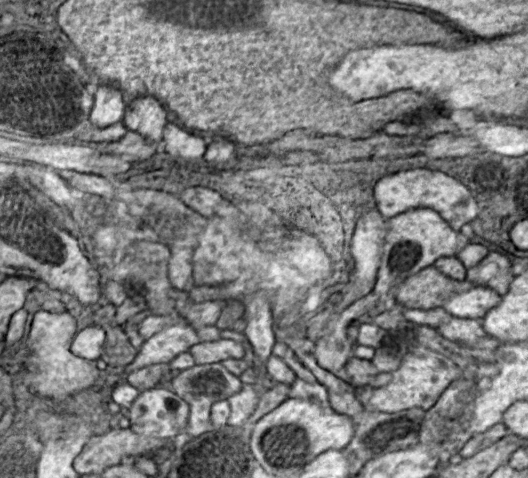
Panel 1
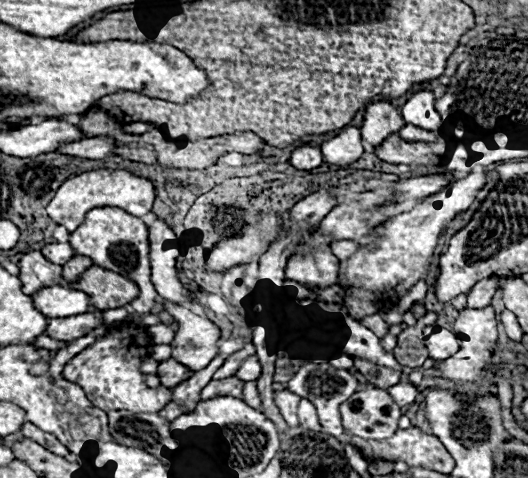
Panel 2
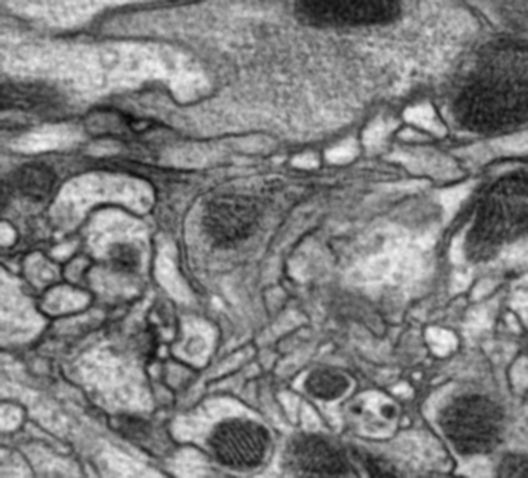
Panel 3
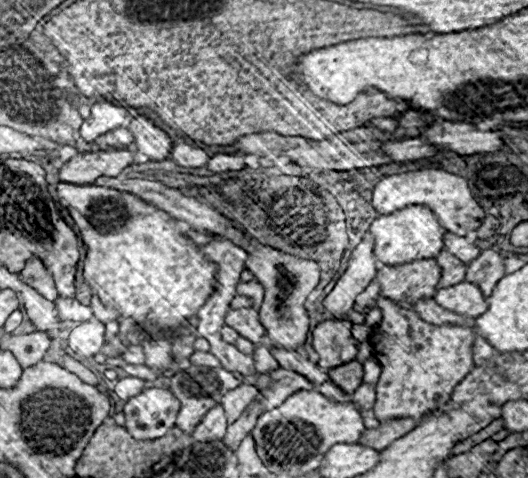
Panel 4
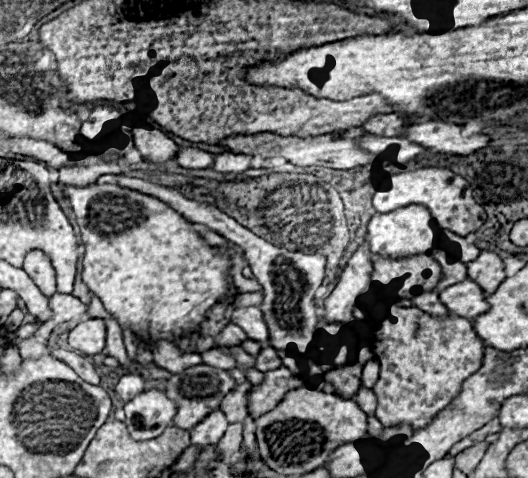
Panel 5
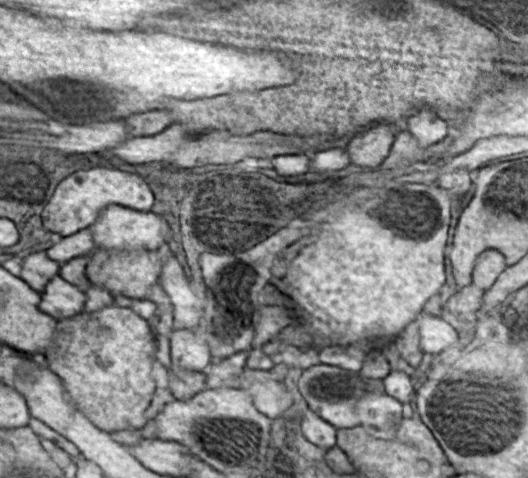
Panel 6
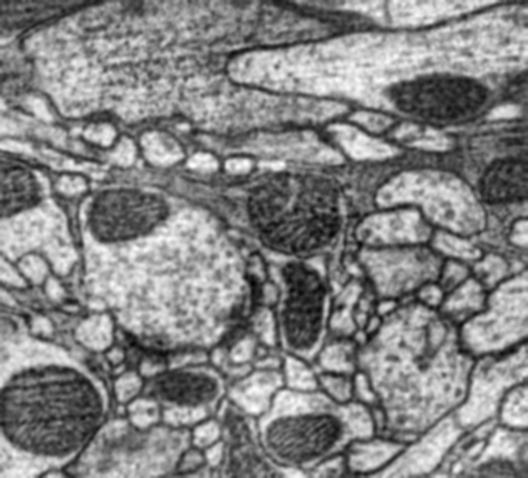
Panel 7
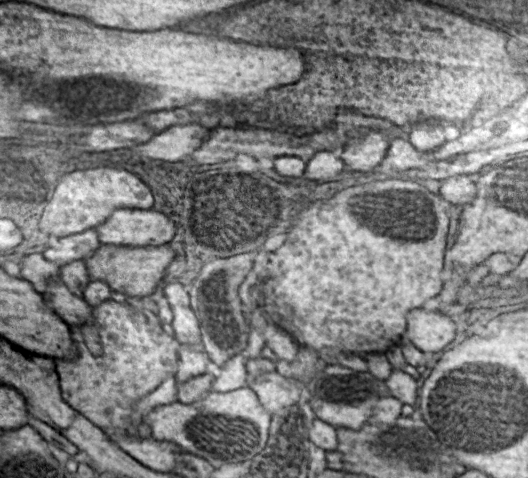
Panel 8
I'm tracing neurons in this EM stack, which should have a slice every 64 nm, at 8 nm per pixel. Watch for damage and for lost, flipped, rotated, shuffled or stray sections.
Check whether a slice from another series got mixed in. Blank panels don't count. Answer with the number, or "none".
none

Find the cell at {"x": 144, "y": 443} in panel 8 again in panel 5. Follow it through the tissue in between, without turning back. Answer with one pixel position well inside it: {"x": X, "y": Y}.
{"x": 352, "y": 460}

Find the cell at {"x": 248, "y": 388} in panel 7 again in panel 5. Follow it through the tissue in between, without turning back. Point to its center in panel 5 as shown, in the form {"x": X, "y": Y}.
{"x": 263, "y": 398}

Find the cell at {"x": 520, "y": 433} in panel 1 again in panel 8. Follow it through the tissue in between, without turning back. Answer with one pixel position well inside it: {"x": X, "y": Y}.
{"x": 3, "y": 408}

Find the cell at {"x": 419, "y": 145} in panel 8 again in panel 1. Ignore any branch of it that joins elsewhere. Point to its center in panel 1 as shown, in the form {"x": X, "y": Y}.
{"x": 109, "y": 107}

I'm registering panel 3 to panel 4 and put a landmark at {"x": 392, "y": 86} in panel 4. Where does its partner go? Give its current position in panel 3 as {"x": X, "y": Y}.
{"x": 135, "y": 86}

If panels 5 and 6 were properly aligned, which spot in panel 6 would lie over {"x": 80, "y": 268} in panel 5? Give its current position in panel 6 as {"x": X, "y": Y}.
{"x": 447, "y": 268}

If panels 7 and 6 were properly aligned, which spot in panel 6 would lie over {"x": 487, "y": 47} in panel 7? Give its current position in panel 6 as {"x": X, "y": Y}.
{"x": 40, "y": 47}

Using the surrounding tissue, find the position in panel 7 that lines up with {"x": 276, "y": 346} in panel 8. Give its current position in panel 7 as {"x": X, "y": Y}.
{"x": 251, "y": 346}

